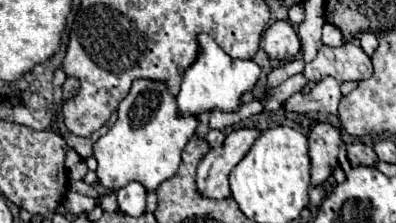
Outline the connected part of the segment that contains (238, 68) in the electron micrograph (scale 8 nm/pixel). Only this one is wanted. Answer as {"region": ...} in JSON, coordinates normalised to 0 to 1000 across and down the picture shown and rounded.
{"region":[[[505,152],[500,179],[505,179],[505,242],[495,278],[470,314],[460,359],[460,404],[444,430],[449,511],[475,529],[475,520],[505,520],[515,502],[540,502],[540,493],[601,502],[611,475],[611,430],[621,413],[636,413],[657,341],[657,305],[636,269],[581,260],[525,152]]]}

